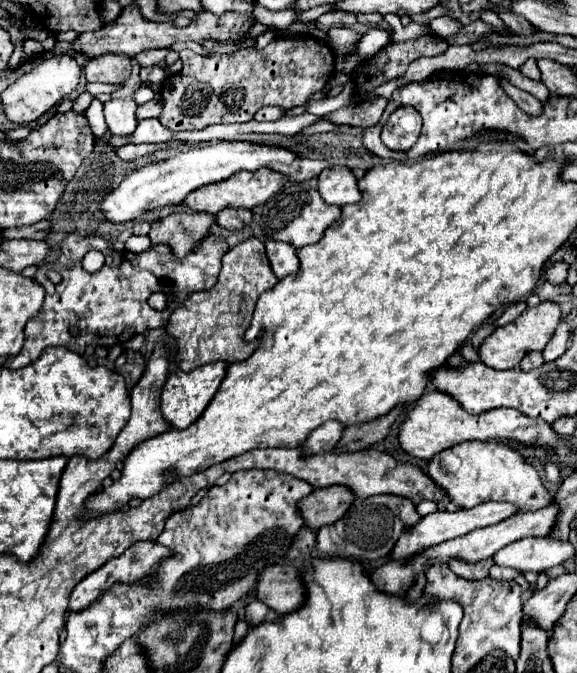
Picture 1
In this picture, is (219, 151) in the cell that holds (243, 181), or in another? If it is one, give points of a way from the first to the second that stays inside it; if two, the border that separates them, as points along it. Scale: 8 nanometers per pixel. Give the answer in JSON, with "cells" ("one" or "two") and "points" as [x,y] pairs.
{"cells":"two","points":[[198,188],[204,187],[206,184],[220,183],[222,180],[227,180],[230,176],[236,175],[241,171],[255,172],[260,168],[269,167]]}

